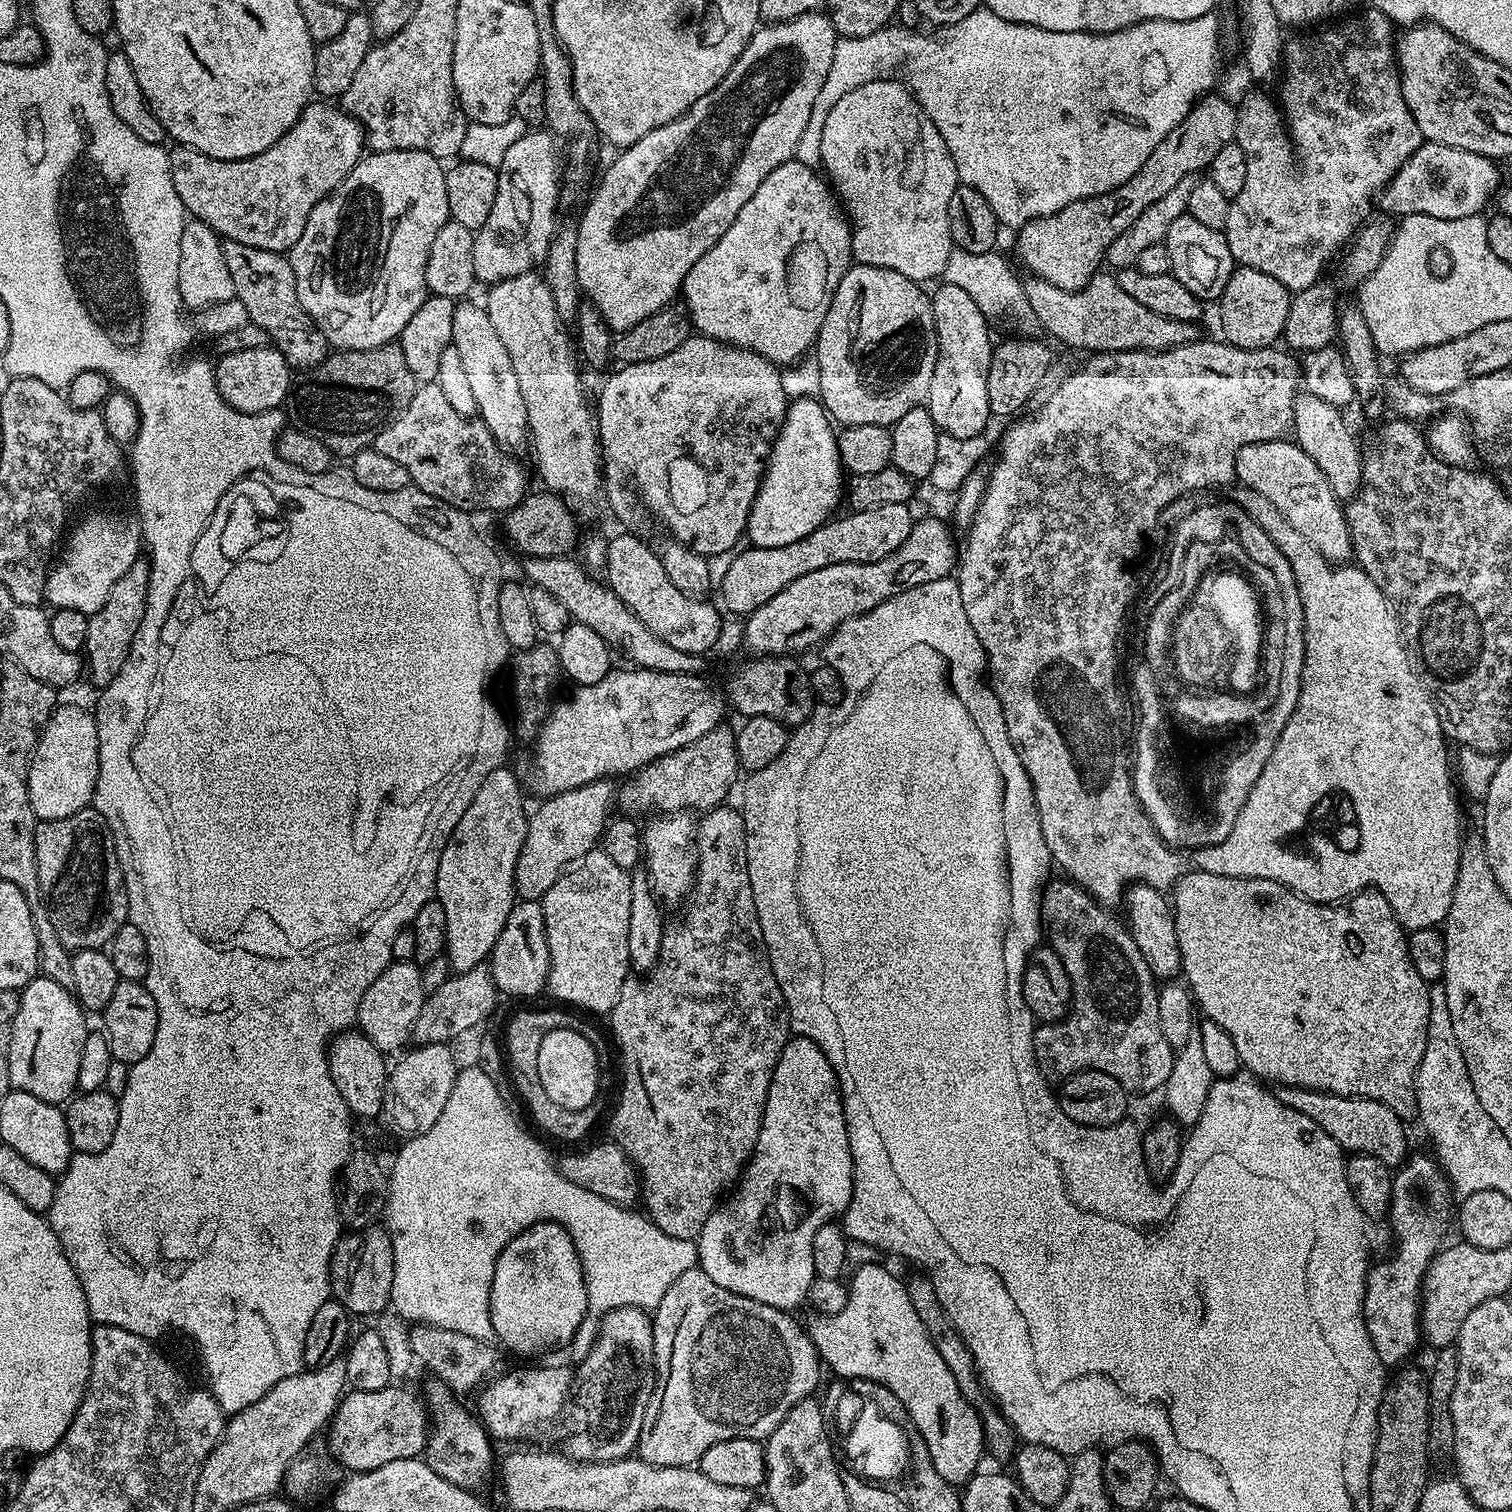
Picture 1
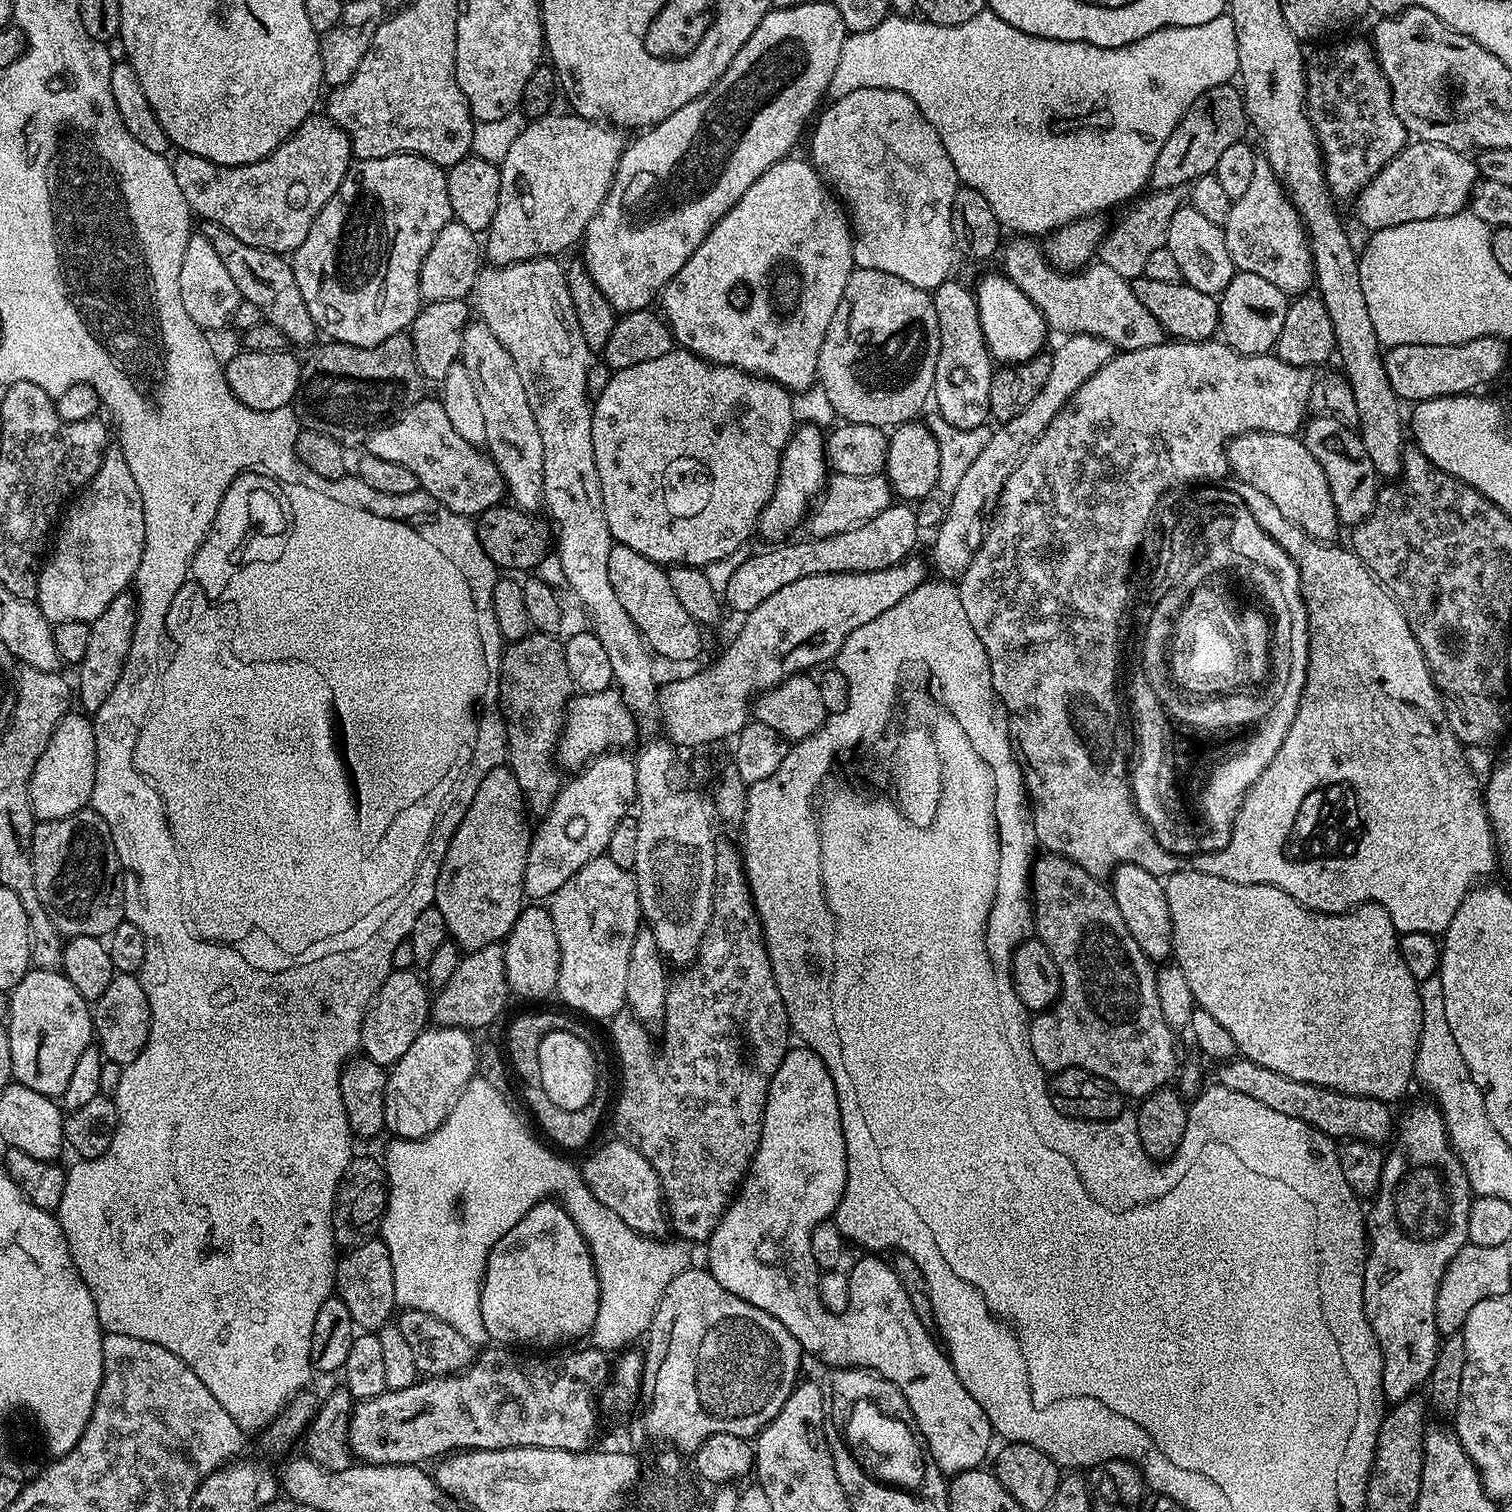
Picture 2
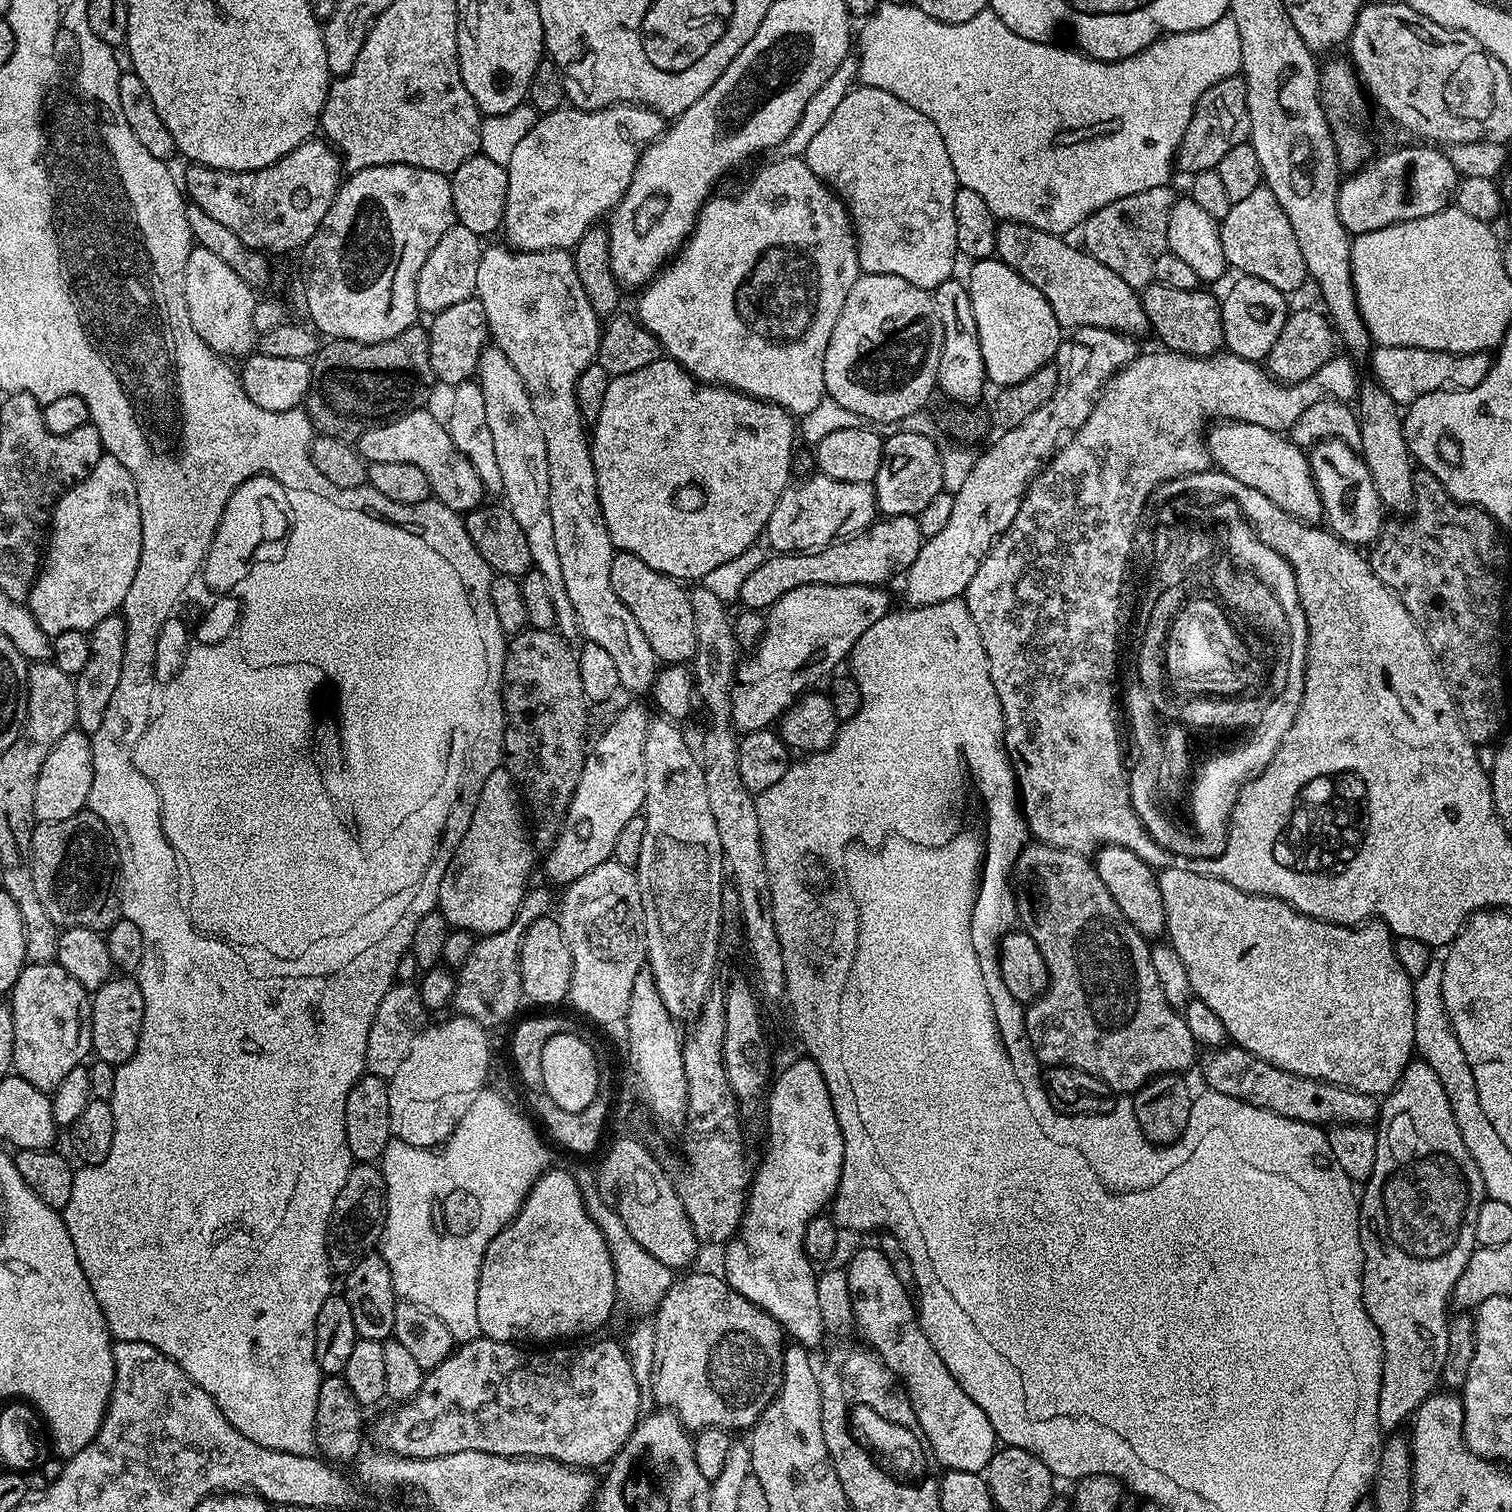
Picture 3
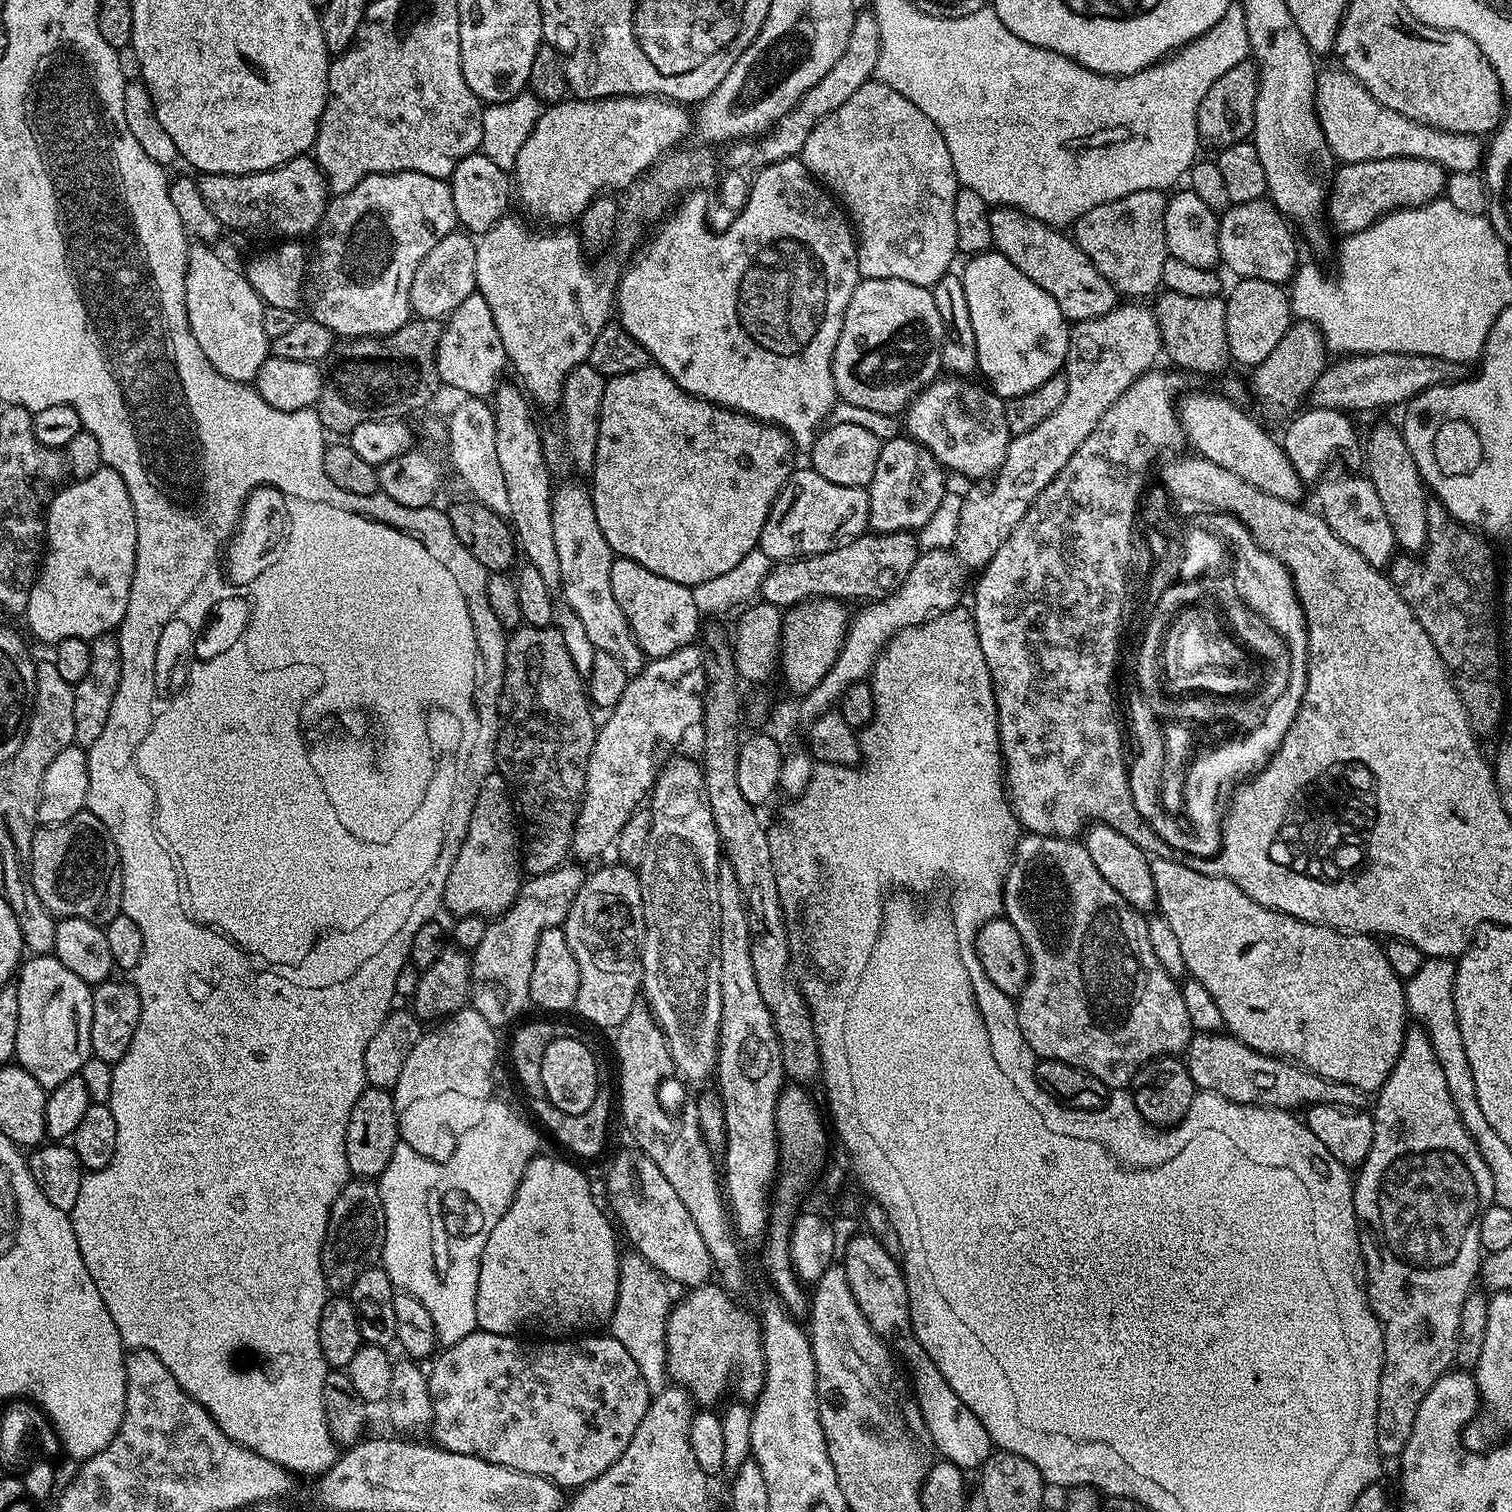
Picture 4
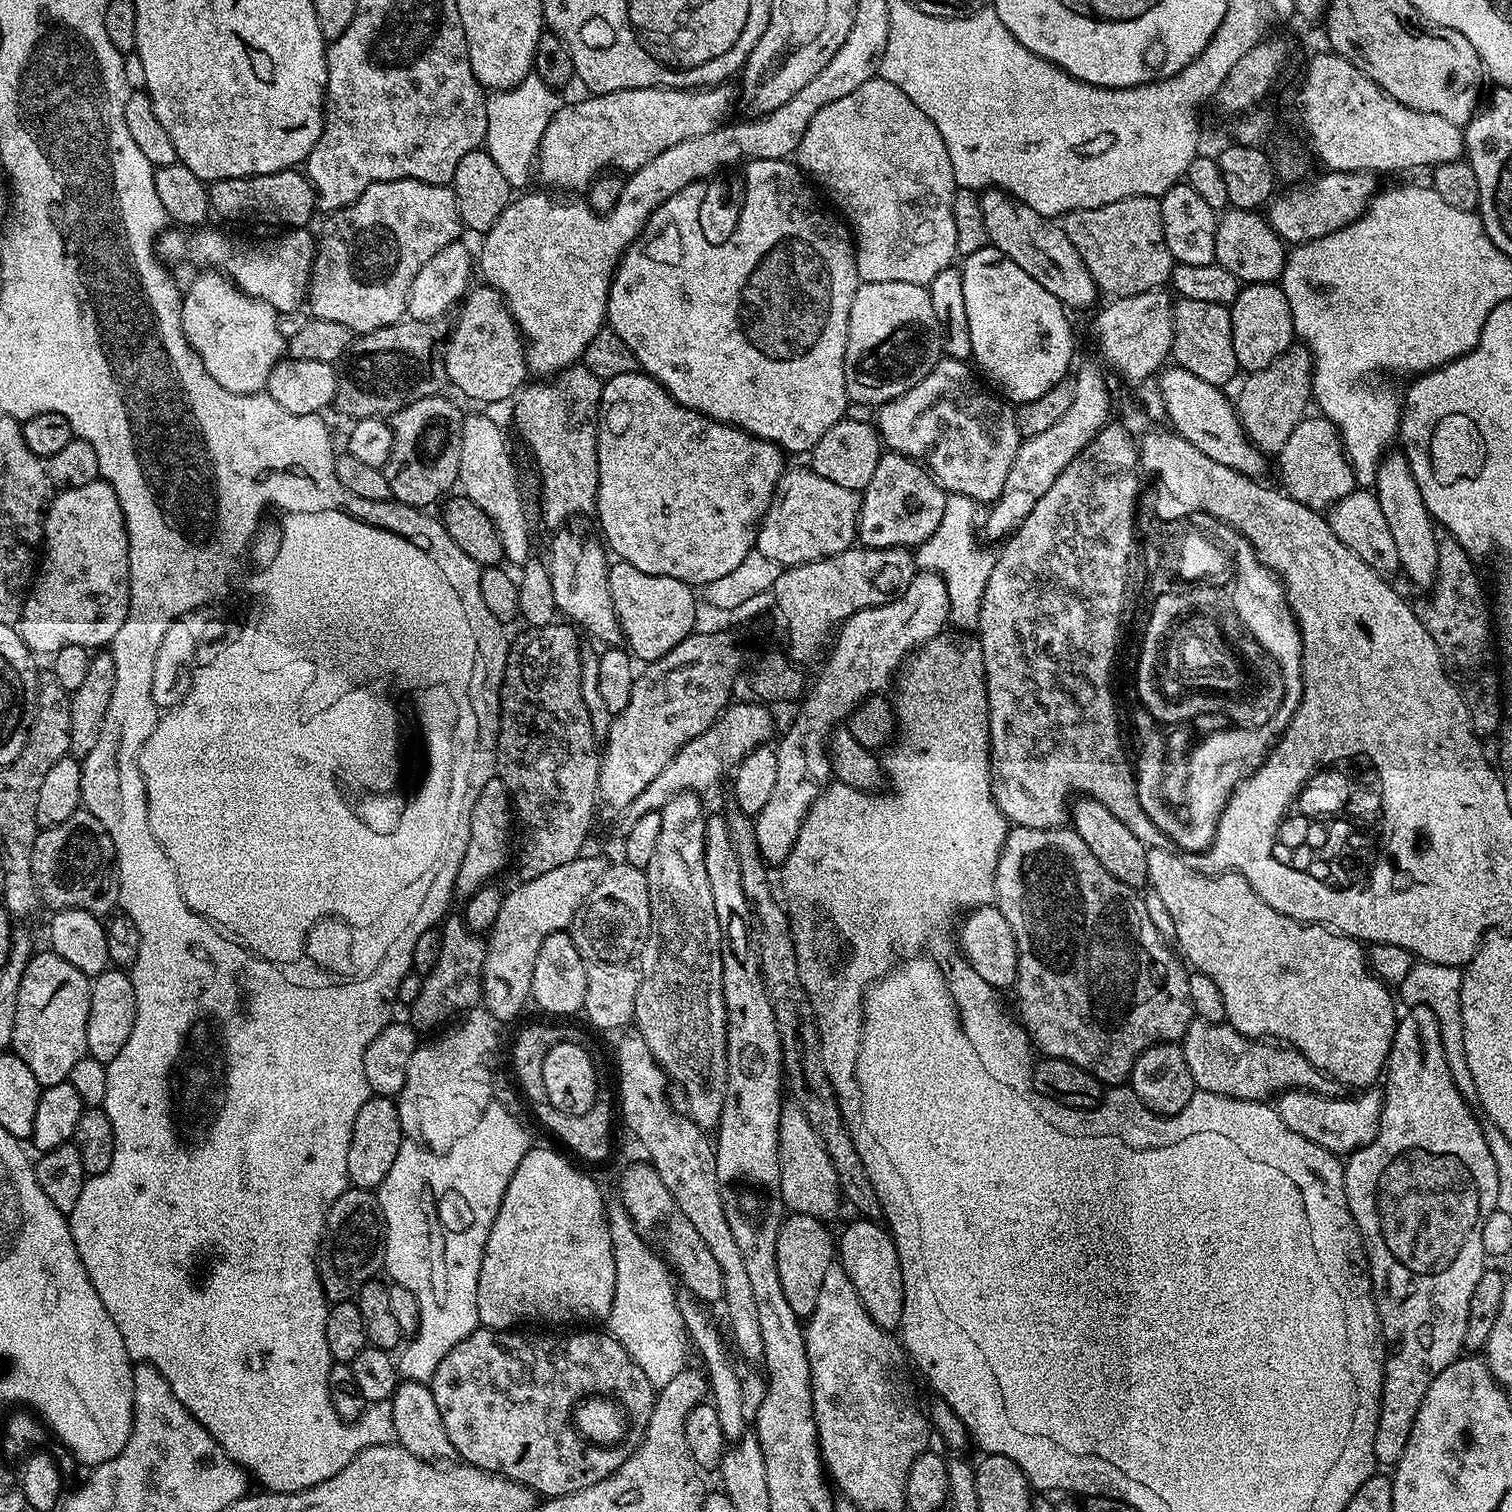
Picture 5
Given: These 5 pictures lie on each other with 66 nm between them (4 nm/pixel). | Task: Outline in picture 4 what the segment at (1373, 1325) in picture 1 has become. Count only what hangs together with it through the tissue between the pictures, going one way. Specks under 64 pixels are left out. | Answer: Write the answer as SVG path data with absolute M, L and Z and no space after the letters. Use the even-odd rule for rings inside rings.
M1409 1030L1404 1033L1404 1045L1398 1054L1398 1062L1392 1073L1386 1078L1384 1085L1380 1087L1375 1100L1374 1142L1370 1146L1370 1154L1366 1154L1364 1163L1355 1173L1352 1185L1352 1201L1356 1211L1356 1223L1360 1226L1360 1245L1364 1251L1364 1265L1368 1271L1368 1304L1372 1307L1372 1313L1376 1316L1376 1320L1380 1323L1380 1329L1384 1332L1384 1365L1382 1366L1380 1397L1378 1398L1376 1445L1381 1457L1399 1458L1404 1453L1406 1442L1410 1442L1410 1430L1414 1426L1414 1417L1418 1414L1418 1406L1422 1406L1422 1398L1426 1398L1426 1394L1430 1394L1430 1386L1434 1386L1434 1382L1438 1382L1438 1378L1453 1367L1456 1359L1458 1314L1462 1314L1462 1302L1469 1292L1473 1291L1478 1280L1482 1263L1478 1226L1482 1222L1482 1214L1494 1203L1492 1199L1494 1178L1490 1174L1490 1166L1486 1166L1474 1138L1466 1130L1466 1126L1450 1098L1450 1090L1446 1090L1446 1074L1442 1074L1442 1066L1438 1066L1438 1058L1434 1058L1434 1048L1430 1046L1430 1038L1422 1030Z

